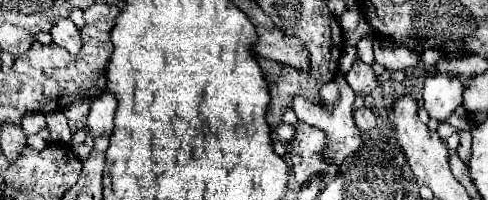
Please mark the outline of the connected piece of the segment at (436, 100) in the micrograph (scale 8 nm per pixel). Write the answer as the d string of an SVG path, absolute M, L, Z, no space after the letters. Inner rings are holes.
M437 73L425 77L423 101L429 117L437 123L443 123L451 113L461 105L463 85L453 73Z

